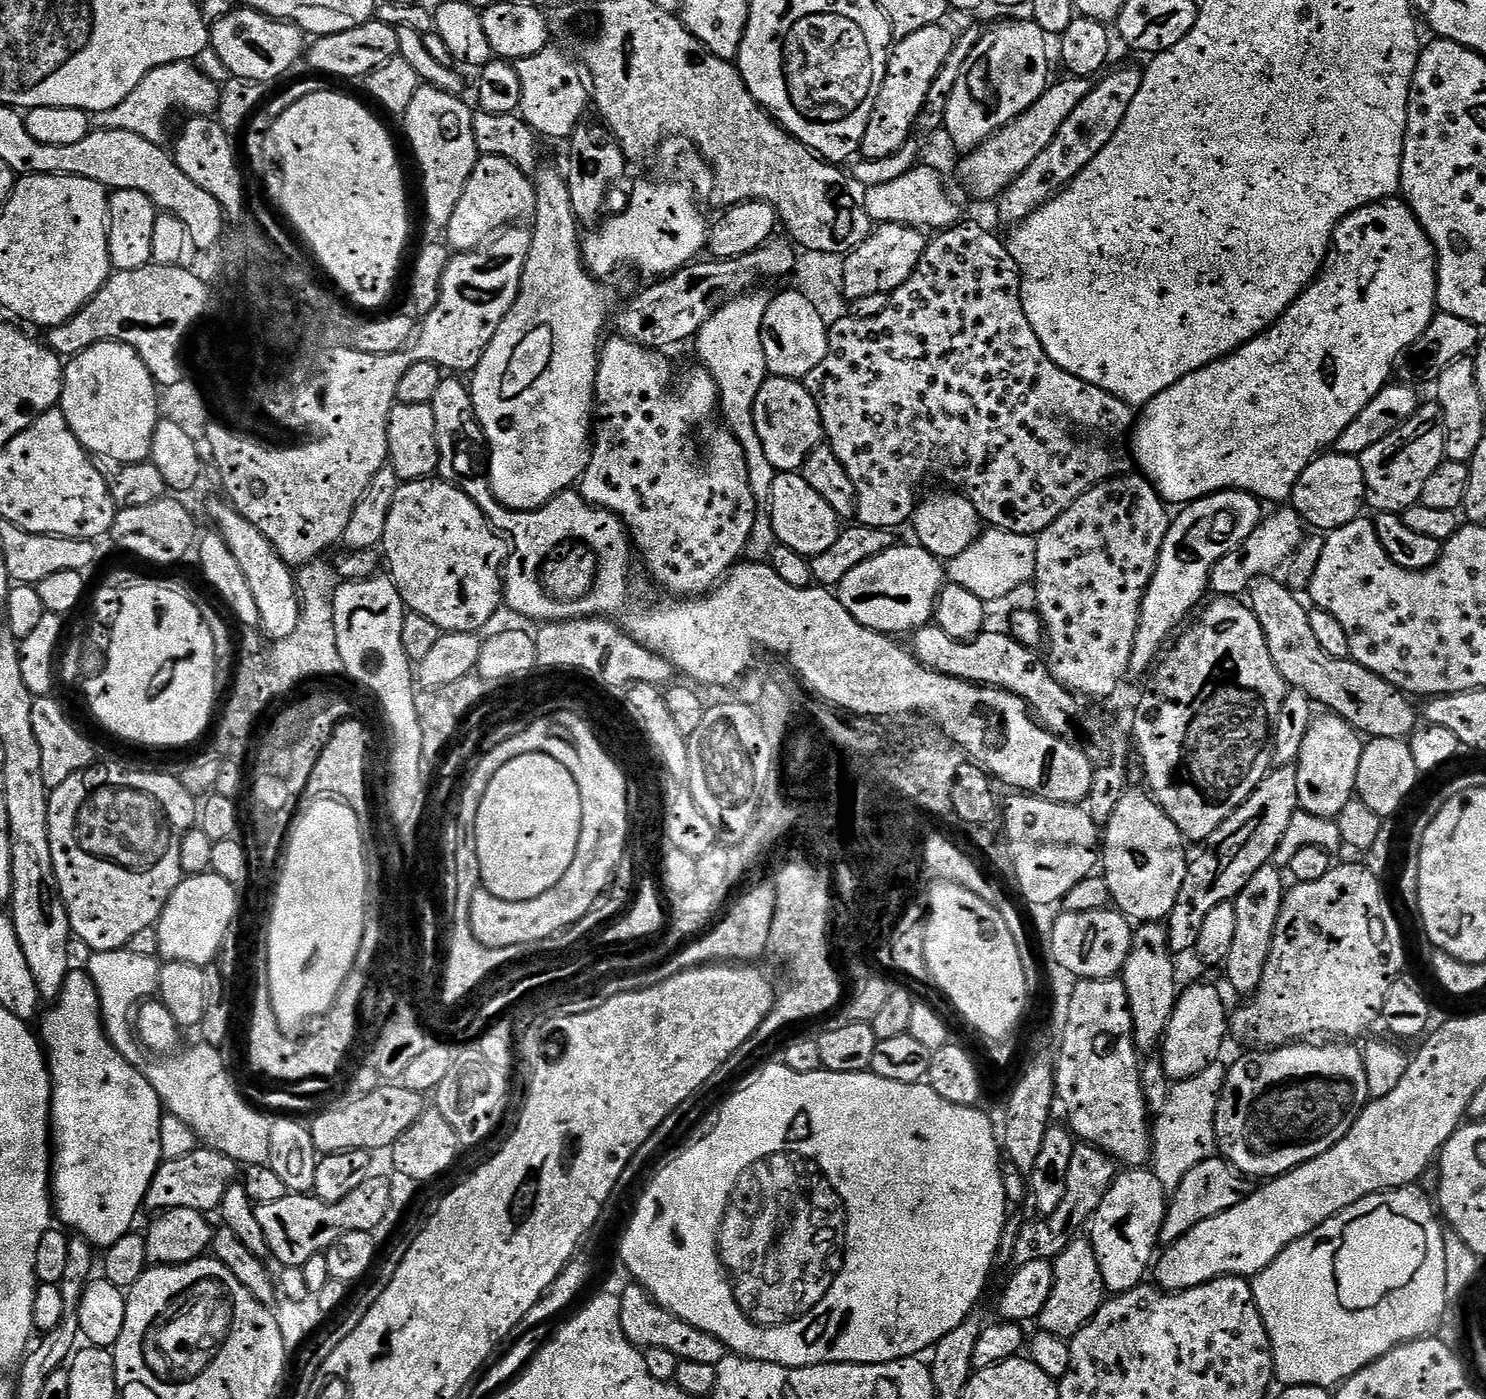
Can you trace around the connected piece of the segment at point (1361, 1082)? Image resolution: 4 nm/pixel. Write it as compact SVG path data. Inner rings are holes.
M1293 1042L1283 1044L1281 1048L1267 1050L1248 1050L1245 1056L1240 1056L1227 1069L1225 1082L1221 1088L1220 1101L1216 1112L1216 1147L1219 1155L1228 1163L1233 1164L1240 1172L1249 1178L1275 1178L1285 1176L1290 1170L1318 1158L1318 1154L1326 1154L1354 1126L1354 1122L1362 1114L1362 1110L1370 1103L1368 1087L1366 1086L1366 1070L1361 1049L1352 1042Z

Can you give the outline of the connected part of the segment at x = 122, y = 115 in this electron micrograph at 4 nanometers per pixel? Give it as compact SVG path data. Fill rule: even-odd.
M195 63L167 64L158 66L138 82L138 86L118 106L105 112L97 112L94 124L97 129L126 130L130 134L138 134L138 138L146 138L146 142L167 145L168 132L164 127L168 124L168 115L175 108L181 108L193 117L211 117L219 110L221 85L215 84Z

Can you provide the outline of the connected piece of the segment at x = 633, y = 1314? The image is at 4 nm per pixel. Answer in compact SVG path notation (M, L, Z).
M628 1282L618 1292L620 1298L620 1321L622 1330L630 1343L643 1350L645 1348L661 1348L670 1350L679 1360L686 1362L702 1362L702 1366L716 1366L722 1362L726 1349L714 1334L706 1334L706 1330L698 1330L698 1326L690 1326L690 1322L679 1320L670 1310L661 1306L652 1295L635 1282Z

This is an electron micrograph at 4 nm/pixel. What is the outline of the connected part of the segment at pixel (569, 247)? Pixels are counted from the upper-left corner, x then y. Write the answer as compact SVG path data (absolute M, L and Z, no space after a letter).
M541 167L535 173L534 183L536 185L536 210L534 221L536 228L532 232L532 245L530 254L526 258L526 266L520 283L520 293L506 318L502 318L502 326L498 326L498 334L486 346L486 354L482 354L482 362L478 362L476 371L471 373L470 391L472 393L472 405L476 411L476 420L484 431L486 448L490 455L488 462L488 479L492 482L492 493L498 500L512 509L514 512L533 512L535 508L541 508L546 502L550 502L560 492L567 492L583 477L592 457L592 446L590 441L594 436L594 397L596 394L596 361L602 347L602 335L600 331L604 323L609 323L613 315L612 292L607 288L607 283L601 282L584 267L582 255L582 232L578 227L578 221L571 208L570 190L567 186L565 173L559 168Z

